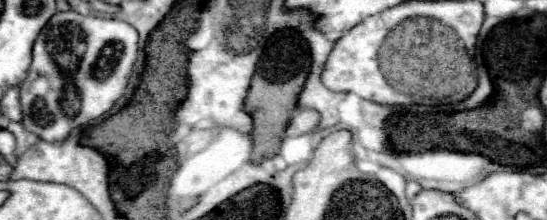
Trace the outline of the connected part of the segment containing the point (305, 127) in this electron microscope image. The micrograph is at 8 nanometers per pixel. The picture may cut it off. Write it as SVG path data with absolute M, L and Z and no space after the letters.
M296 109L290 123L288 123L288 127L286 127L286 137L308 133L318 123L320 123L320 113L316 109Z

